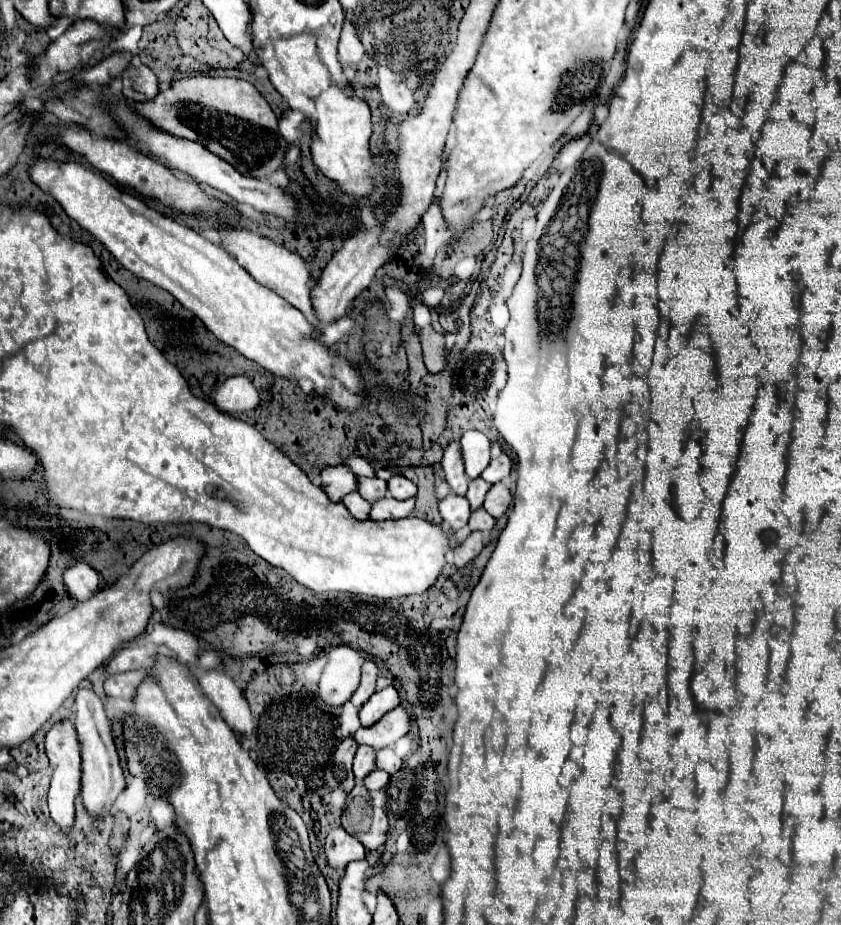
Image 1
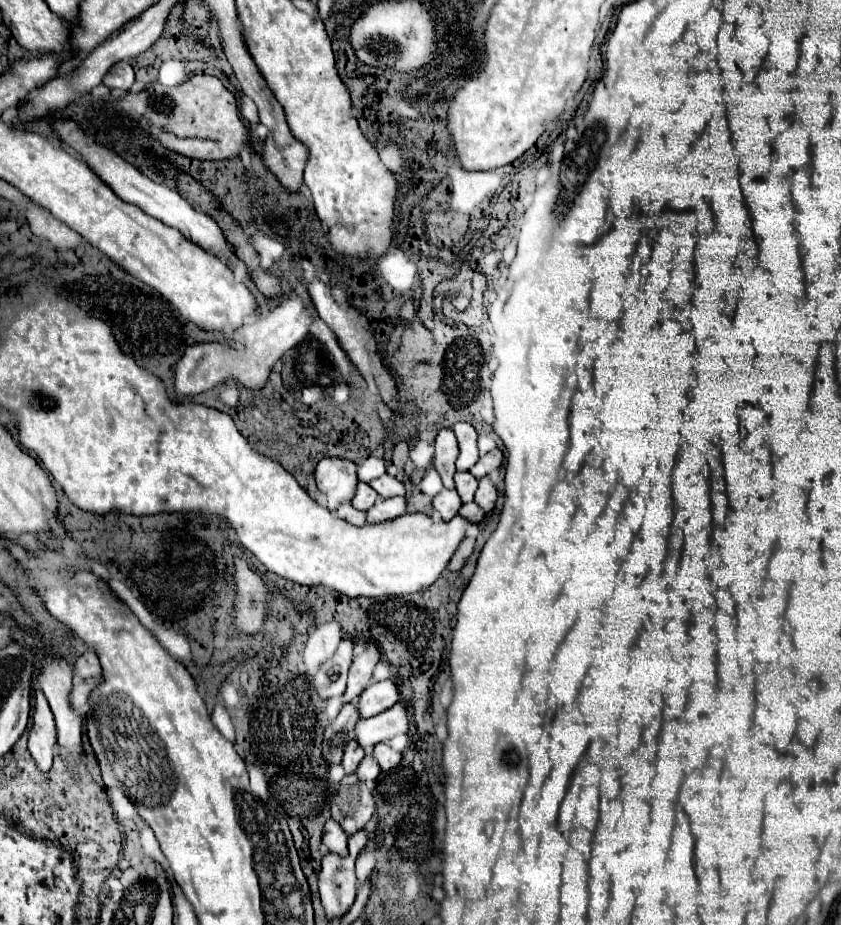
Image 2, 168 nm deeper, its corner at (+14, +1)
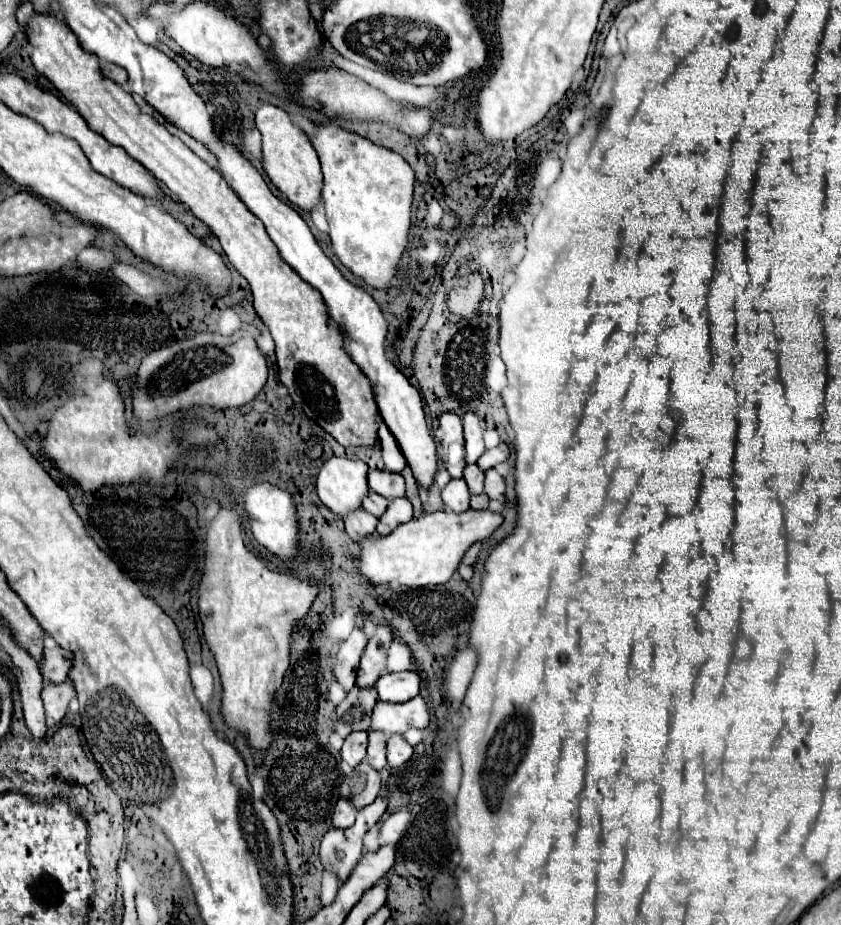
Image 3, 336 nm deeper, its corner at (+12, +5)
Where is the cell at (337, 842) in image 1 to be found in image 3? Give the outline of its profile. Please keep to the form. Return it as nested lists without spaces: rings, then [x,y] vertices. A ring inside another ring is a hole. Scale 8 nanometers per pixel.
[[[338,799],[336,807],[334,807],[334,815],[332,815],[332,823],[334,827],[340,827],[340,829],[346,829],[354,823],[356,819],[356,807],[348,801],[348,799]]]

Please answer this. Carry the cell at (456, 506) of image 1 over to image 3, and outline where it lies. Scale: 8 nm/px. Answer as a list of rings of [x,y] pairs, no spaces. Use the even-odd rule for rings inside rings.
[[[452,479],[444,489],[442,489],[442,499],[448,509],[454,513],[462,513],[470,507],[470,491],[464,479]]]

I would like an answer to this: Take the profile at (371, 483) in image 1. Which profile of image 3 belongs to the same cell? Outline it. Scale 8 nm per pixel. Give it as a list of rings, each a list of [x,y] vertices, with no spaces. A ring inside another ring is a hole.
[[[370,491],[368,493],[368,497],[364,499],[364,503],[362,503],[362,509],[364,511],[368,511],[370,515],[374,515],[374,517],[380,517],[382,513],[384,513],[384,509],[388,507],[388,499],[384,499],[384,497],[380,497],[378,493],[374,493],[374,491]]]

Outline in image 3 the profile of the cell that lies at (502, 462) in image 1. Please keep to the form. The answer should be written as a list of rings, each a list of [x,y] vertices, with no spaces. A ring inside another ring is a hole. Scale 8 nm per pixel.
[[[500,443],[498,447],[488,449],[488,451],[478,459],[478,467],[480,467],[482,471],[488,471],[488,469],[496,467],[498,463],[506,461],[508,457],[510,457],[510,447],[508,447],[506,443]]]

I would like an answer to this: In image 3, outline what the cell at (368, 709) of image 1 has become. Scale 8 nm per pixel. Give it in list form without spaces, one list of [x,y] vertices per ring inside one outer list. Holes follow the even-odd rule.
[[[402,671],[402,673],[386,673],[376,681],[376,691],[380,701],[390,703],[404,703],[420,693],[420,675],[416,671]]]

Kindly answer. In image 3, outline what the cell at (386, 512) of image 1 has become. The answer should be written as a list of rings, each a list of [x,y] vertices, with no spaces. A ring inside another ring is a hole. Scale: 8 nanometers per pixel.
[[[398,497],[394,501],[390,501],[386,513],[380,517],[380,523],[378,523],[378,533],[380,535],[388,535],[390,531],[394,531],[398,525],[402,525],[404,521],[410,521],[412,519],[412,505],[406,497]]]

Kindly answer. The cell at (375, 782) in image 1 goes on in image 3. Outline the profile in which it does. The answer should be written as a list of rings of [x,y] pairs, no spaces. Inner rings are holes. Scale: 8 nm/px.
[[[368,731],[368,739],[370,739],[370,743],[368,743],[366,761],[374,769],[382,771],[386,767],[386,739],[388,737],[384,733],[380,733],[380,731]]]

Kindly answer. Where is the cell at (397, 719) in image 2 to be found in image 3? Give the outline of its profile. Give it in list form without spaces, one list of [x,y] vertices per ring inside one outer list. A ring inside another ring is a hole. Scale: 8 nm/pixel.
[[[416,695],[406,703],[378,701],[372,713],[370,729],[382,731],[386,735],[394,735],[394,733],[404,733],[410,727],[426,729],[428,725],[430,725],[428,705],[422,695]]]

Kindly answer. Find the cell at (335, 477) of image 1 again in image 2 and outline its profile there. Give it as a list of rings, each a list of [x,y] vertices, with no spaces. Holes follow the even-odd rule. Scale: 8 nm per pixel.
[[[326,457],[318,463],[316,485],[328,497],[328,509],[336,511],[340,503],[350,501],[356,491],[356,463],[338,457]]]

